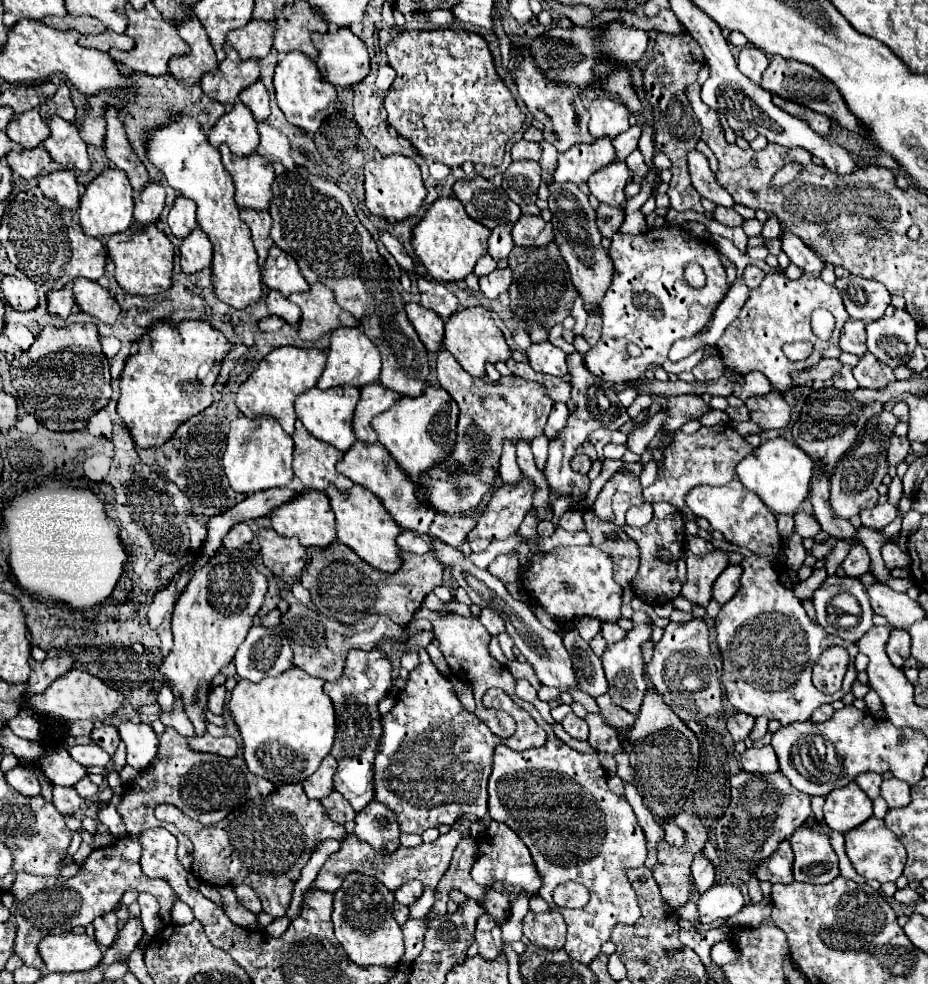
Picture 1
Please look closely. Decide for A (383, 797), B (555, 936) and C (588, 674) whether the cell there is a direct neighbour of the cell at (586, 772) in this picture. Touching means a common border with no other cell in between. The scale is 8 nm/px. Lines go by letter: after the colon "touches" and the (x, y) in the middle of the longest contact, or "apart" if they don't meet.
A: touches (516, 751)
B: touches (564, 922)
C: apart

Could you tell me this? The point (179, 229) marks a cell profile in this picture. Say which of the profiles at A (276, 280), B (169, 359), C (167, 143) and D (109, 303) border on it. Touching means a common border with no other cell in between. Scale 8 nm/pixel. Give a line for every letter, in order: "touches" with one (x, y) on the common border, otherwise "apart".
A: apart
B: apart
C: touches (195, 205)
D: apart

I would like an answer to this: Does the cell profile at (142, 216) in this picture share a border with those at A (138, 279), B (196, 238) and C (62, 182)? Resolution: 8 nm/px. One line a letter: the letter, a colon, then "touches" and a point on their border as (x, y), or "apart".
A: touches (143, 223)
B: apart
C: apart

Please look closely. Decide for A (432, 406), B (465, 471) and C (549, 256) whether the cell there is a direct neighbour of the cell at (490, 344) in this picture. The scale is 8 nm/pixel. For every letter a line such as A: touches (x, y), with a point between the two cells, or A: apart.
A: apart
B: touches (461, 364)
C: apart

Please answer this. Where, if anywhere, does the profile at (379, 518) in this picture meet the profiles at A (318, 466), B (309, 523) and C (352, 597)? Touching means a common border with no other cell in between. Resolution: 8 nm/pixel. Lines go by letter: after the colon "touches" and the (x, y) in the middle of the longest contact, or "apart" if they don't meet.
A: touches (337, 487)
B: touches (333, 513)
C: touches (368, 563)

